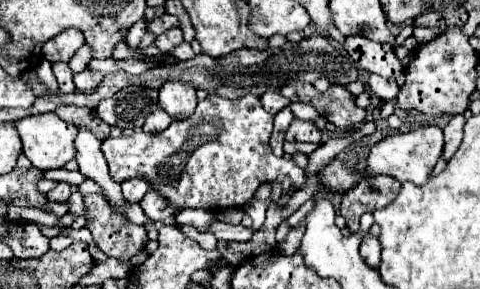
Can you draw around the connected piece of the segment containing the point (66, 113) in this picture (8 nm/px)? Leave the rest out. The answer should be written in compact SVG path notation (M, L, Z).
M63 105L63 107L59 107L55 113L57 113L63 121L73 123L75 127L87 127L93 135L101 137L101 141L105 141L105 139L109 137L111 127L109 127L105 121L101 121L101 119L97 117L97 113L95 113L95 111L91 111L91 109Z

